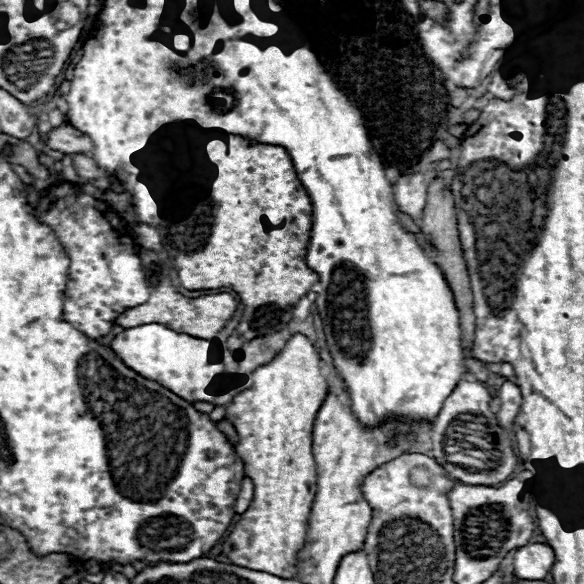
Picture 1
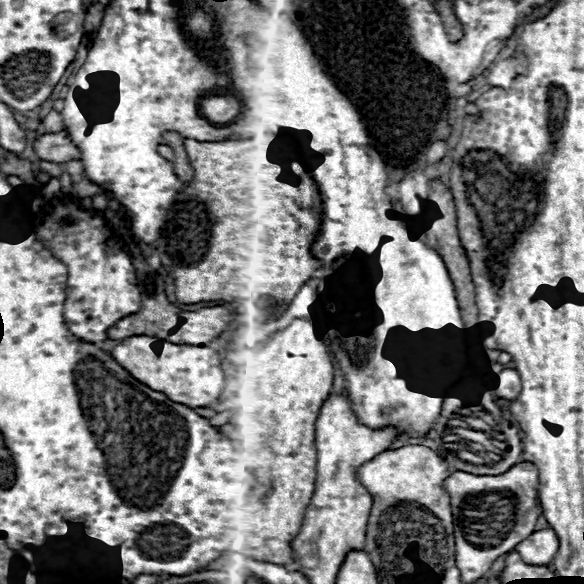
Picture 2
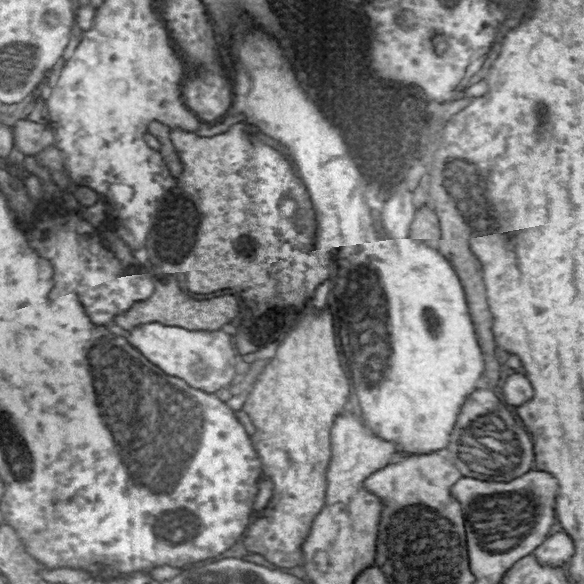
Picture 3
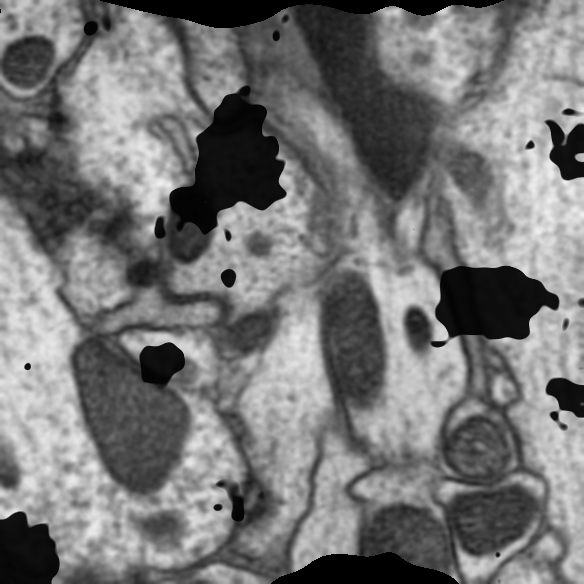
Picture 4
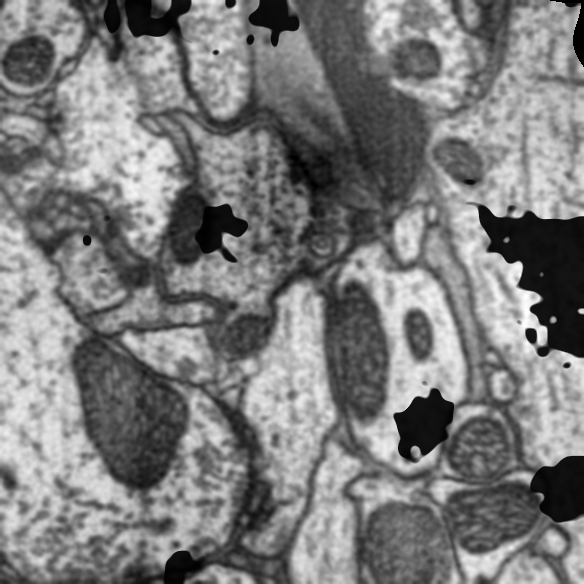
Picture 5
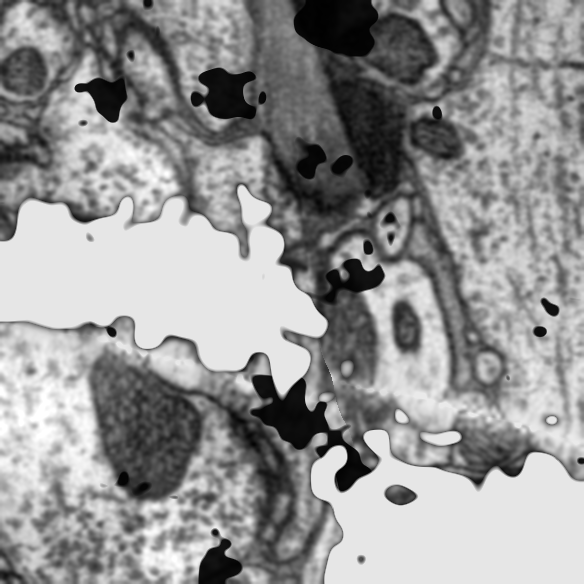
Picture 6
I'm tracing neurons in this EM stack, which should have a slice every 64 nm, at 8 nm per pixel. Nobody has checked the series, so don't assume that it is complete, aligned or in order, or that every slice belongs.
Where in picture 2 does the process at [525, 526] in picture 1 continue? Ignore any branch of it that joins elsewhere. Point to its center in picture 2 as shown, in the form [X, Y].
[492, 514]

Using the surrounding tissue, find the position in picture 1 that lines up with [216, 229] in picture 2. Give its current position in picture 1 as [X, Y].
[217, 219]

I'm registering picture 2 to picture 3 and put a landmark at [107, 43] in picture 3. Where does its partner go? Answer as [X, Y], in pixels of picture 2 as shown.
[120, 50]

